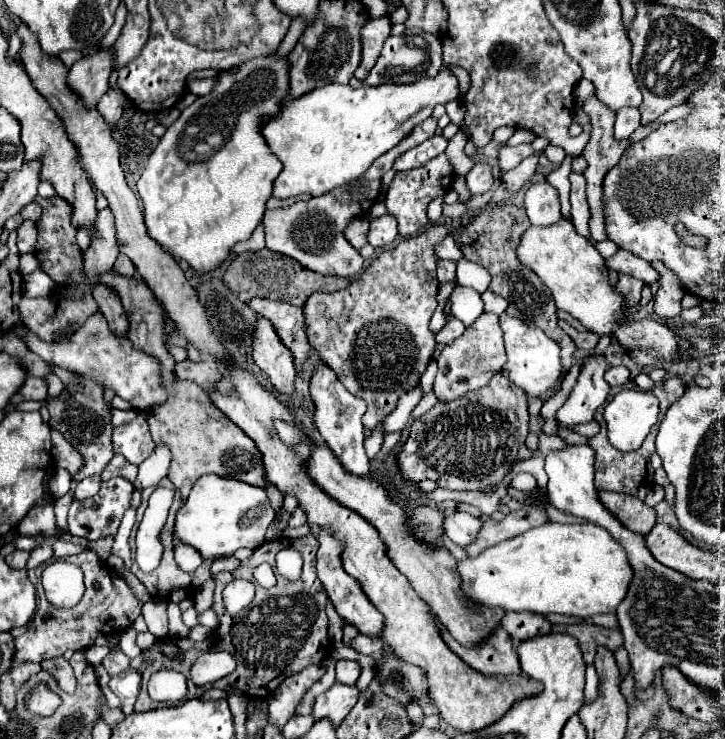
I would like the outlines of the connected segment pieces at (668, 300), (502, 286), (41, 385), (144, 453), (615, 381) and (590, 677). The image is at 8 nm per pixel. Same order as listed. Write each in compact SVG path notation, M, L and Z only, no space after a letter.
M652 261L652 267L660 273L658 293L654 299L654 311L664 319L672 319L680 315L680 299L684 295L684 289L680 281L676 279L676 275L664 263Z
M506 205L506 207L500 207L500 209L488 209L484 211L480 217L472 219L462 231L456 229L454 231L454 237L456 237L456 243L458 247L462 249L464 257L468 261L474 261L482 267L486 267L492 275L492 283L490 283L490 291L494 291L496 295L504 297L510 305L506 309L506 313L510 313L512 317L518 317L522 321L526 321L526 325L534 325L534 327L540 327L552 341L558 343L560 347L560 359L562 359L562 379L552 387L548 389L546 393L540 395L542 401L550 399L562 385L564 377L568 375L568 371L572 369L574 363L584 363L584 359L588 355L582 355L582 359L576 359L574 357L574 351L576 351L576 345L574 341L558 327L558 321L556 321L556 305L554 305L554 299L550 297L550 291L546 289L546 285L542 285L540 277L534 277L534 273L530 273L530 269L522 269L518 265L518 257L516 257L516 247L518 247L518 241L522 237L522 233L526 231L526 227L530 227L530 221L524 213L524 209L520 207L514 207L514 205Z
M26 377L22 387L18 389L18 395L22 395L22 399L34 399L34 401L44 401L48 397L48 389L46 383L40 377Z
M138 411L138 417L114 429L114 453L122 454L129 462L140 465L154 451L154 441L148 429L148 415Z
M610 367L608 371L606 371L606 381L610 383L610 385L624 385L626 381L630 379L630 373L628 373L628 369L626 367Z
M588 665L586 668L586 689L584 689L584 695L586 695L586 703L592 701L592 697L596 697L598 693L598 675L596 675L596 669L594 665Z

